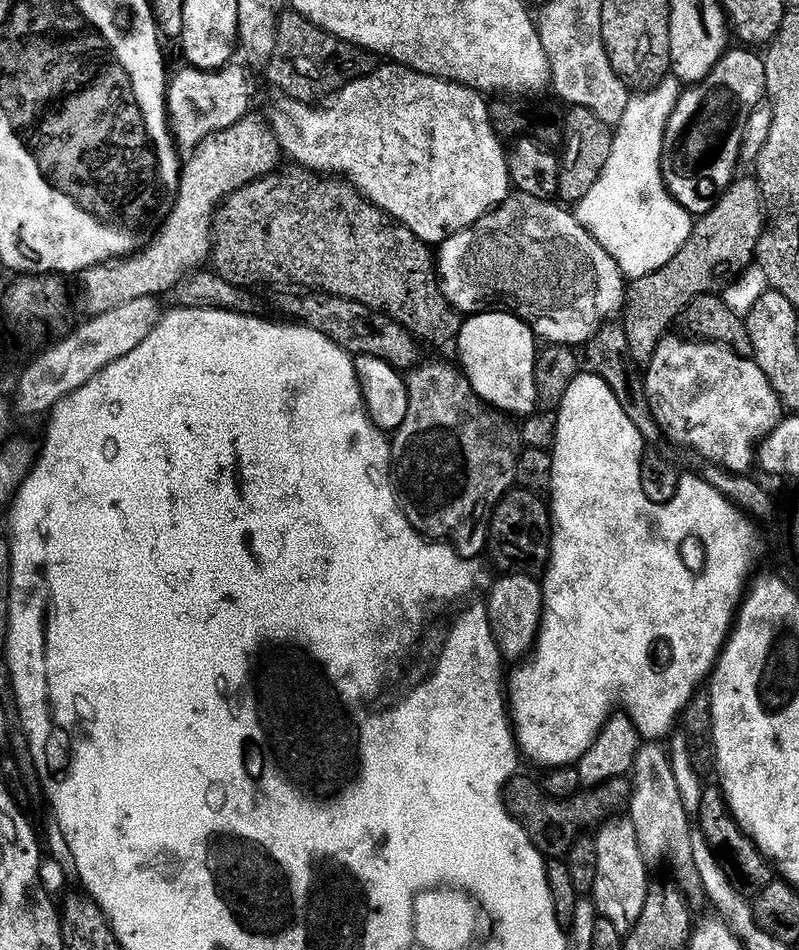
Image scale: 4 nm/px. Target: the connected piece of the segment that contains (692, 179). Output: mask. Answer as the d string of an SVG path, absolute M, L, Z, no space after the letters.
M744 46L725 52L703 82L681 91L680 101L668 119L660 172L668 192L693 217L707 217L717 203L716 195L727 193L737 179L736 167L742 161L742 132L732 125L732 104L728 100L737 96L747 106L756 106L761 103L760 95L763 97L766 92L764 61L752 52L755 51Z

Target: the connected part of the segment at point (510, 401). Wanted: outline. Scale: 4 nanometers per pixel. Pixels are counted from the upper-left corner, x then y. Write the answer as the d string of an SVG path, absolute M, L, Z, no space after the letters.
M485 310L469 315L460 325L454 347L460 355L459 367L473 392L501 414L517 412L520 418L533 411L536 393L538 336L529 325L507 310Z

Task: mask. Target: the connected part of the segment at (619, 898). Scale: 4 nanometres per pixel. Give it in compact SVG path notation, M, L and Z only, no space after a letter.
M609 819L600 825L595 836L594 867L596 869L596 882L594 885L594 903L603 919L614 922L614 930L627 934L636 925L638 918L642 918L642 910L646 906L650 887L650 879L648 880L650 864L640 852L640 847L636 841L636 831L631 819Z

